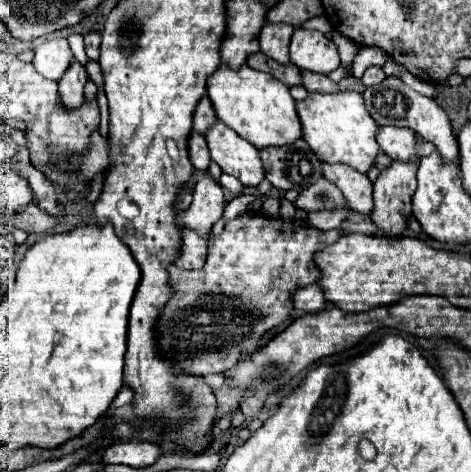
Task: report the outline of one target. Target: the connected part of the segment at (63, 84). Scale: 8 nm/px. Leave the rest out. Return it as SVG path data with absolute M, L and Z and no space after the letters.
M78 61L72 63L70 71L62 77L58 83L58 97L60 97L60 107L66 109L76 109L78 105L84 105L84 85L86 85L86 71Z

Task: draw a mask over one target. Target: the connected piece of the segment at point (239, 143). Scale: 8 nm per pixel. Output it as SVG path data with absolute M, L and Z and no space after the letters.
M220 121L210 127L206 133L206 143L212 155L224 173L238 177L246 187L258 187L264 181L264 165L256 155L256 147L244 141L236 131L224 127Z

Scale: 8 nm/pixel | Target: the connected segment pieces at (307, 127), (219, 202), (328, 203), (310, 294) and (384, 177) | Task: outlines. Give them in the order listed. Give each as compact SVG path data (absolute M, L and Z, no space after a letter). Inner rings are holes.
M310 93L304 101L296 103L304 129L304 139L322 163L344 163L360 173L374 167L376 157L382 153L376 143L378 125L364 109L360 93Z
M206 175L196 183L192 205L184 213L182 223L188 225L188 229L194 229L196 233L200 233L200 237L208 239L214 223L224 213L224 205L226 201L224 201L222 187L218 185L218 181Z
M322 177L314 185L300 191L294 205L296 205L296 209L302 209L306 213L324 211L324 209L332 211L332 209L338 209L338 207L346 207L346 199L334 183L330 183L328 179Z
M306 285L306 287L296 289L296 293L292 295L292 303L294 303L294 309L298 309L298 311L314 313L314 311L324 309L326 299L318 285Z
M418 159L410 163L394 161L388 169L380 173L378 181L374 183L374 211L370 219L386 237L402 237L404 229L408 227L408 219L412 217L412 193L416 191L416 169Z

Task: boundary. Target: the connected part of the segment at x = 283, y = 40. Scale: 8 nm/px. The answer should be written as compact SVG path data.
M266 23L264 29L260 31L260 37L258 37L260 51L264 51L266 57L286 65L292 31L294 31L292 25L270 25L270 23Z

